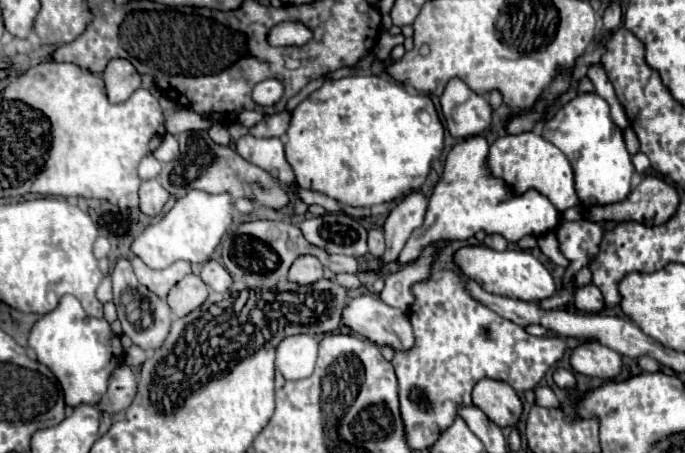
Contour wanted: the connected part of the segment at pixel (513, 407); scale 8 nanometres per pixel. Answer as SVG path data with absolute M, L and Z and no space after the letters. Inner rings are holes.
M482 379L474 385L472 403L486 413L486 417L498 427L516 425L522 413L522 401L516 391L504 383L494 379Z

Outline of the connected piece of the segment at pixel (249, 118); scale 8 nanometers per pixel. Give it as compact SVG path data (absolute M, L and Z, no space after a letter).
M244 111L244 113L240 113L238 115L238 123L240 125L244 125L244 127L254 127L256 123L260 123L262 121L262 115L258 113L258 111Z

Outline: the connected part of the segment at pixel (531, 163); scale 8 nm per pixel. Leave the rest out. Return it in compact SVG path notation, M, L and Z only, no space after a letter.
M526 131L518 135L504 135L498 137L490 145L488 153L488 169L496 179L502 179L504 185L512 195L522 195L530 189L536 189L540 195L548 197L552 205L560 213L566 209L578 205L578 195L574 189L574 175L568 159L560 149L556 149L552 143L544 141L538 131Z

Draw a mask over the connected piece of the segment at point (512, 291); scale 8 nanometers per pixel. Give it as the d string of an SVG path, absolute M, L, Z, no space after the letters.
M462 247L454 255L454 259L460 265L460 269L488 293L504 295L526 303L540 303L542 299L548 299L556 293L556 283L548 273L548 269L534 255L526 251L514 251L514 249L494 251L488 247Z

